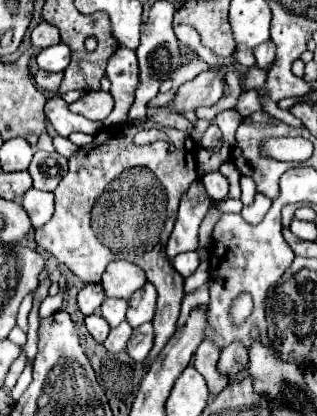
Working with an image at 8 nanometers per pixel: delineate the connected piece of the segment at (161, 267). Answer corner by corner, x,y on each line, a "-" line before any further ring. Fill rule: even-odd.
126,122
102,128
94,136
92,146
80,148
78,154
70,158
70,172
54,190
54,216
36,230
38,246
52,252
82,282
100,282
102,272
112,260
132,262
146,272
148,282
152,282
158,292
158,304
152,320
154,346
144,362
144,370
148,370
168,338
176,332
176,320
184,298
184,278
176,274
164,258
164,246
176,222
180,196
196,178
196,148
188,134
162,128
154,122
146,122
144,126
-
152,126
164,130
168,138
172,138
176,146
174,152
168,152
164,142
148,146
136,146
132,142
140,128
-
118,144
122,146
122,158
118,154

